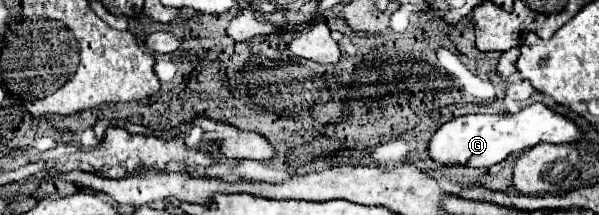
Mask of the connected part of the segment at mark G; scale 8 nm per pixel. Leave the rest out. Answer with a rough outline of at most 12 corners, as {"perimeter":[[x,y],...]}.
{"perimeter":[[532,103],[444,123],[428,157],[482,169],[538,143],[572,143],[572,121]]}

